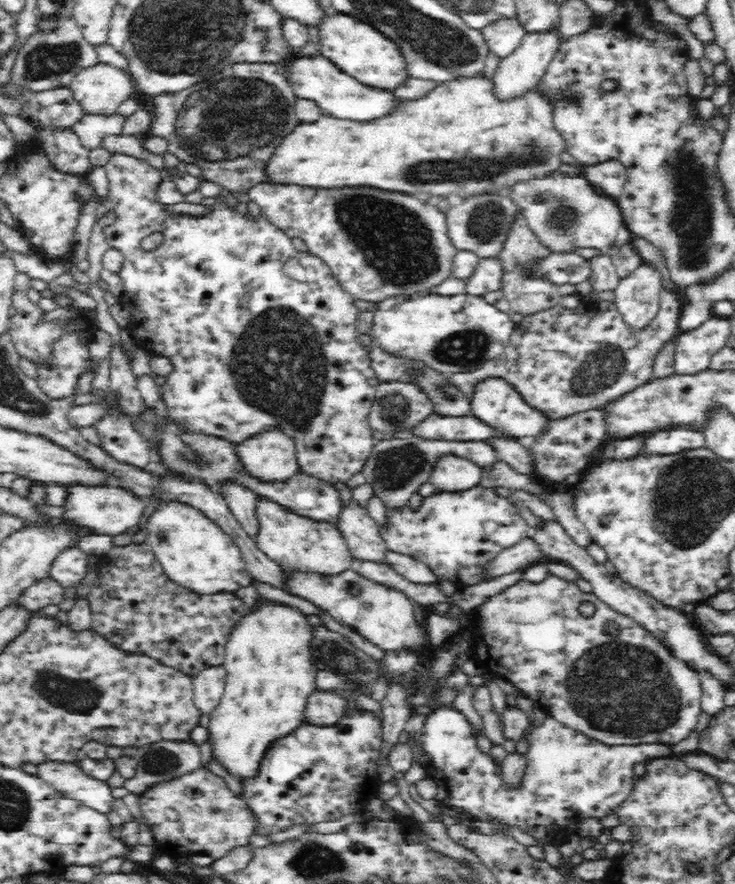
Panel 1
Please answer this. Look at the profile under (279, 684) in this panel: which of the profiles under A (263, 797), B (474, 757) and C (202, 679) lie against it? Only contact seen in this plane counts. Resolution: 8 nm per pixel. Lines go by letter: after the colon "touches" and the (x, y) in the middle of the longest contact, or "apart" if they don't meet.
A: touches (267, 747)
B: apart
C: touches (223, 688)

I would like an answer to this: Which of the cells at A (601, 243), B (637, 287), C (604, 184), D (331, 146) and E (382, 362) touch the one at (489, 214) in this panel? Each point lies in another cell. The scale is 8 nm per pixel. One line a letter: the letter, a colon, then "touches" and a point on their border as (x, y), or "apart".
A: touches (513, 201)
B: apart
C: apart
D: touches (477, 194)
E: apart

